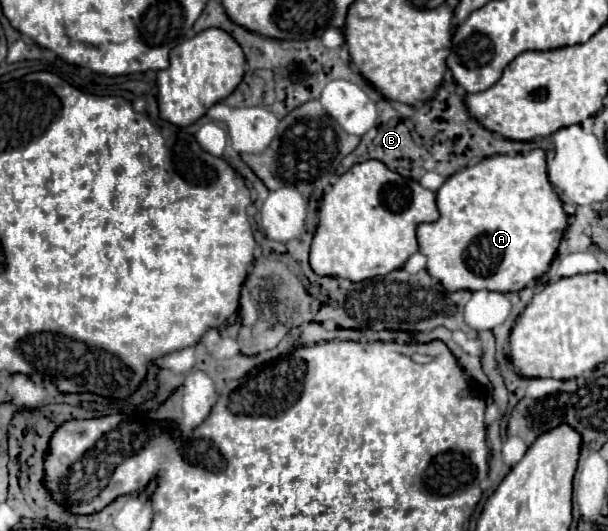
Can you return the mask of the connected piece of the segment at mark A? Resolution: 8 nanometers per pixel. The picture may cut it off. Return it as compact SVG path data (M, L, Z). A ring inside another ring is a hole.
M536 148L536 150L530 150L526 154L516 154L516 156L506 156L506 154L498 154L498 156L490 156L490 158L484 158L482 162L474 164L474 166L466 166L462 168L460 172L452 174L444 186L436 192L436 202L438 202L438 210L440 210L440 218L436 222L430 222L430 224L420 224L418 226L418 244L420 244L420 252L428 258L428 264L426 264L426 270L442 282L442 286L450 292L454 290L496 290L496 292L518 292L522 288L526 288L532 280L540 278L542 274L548 272L556 252L558 252L558 246L560 246L560 240L568 228L568 214L564 212L562 208L562 200L558 198L558 194L554 192L552 184L548 182L548 174L546 174L546 152Z

